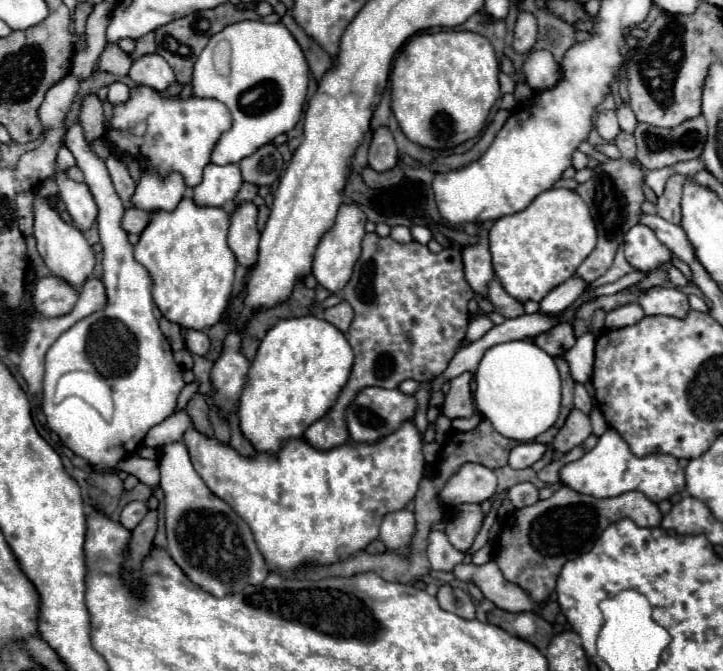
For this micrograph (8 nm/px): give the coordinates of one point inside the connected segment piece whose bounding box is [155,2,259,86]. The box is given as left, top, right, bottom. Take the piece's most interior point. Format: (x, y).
(180, 42)

